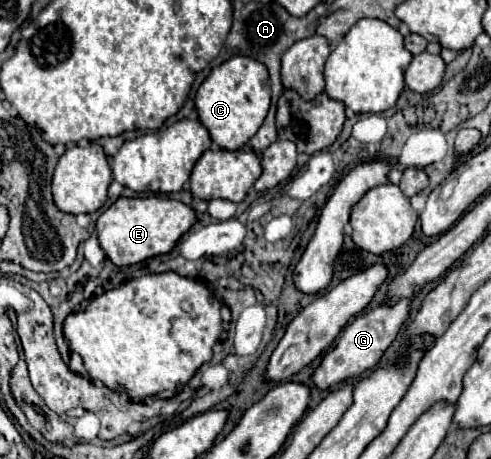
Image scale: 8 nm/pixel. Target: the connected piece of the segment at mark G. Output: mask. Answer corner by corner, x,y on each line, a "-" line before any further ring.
401,299
397,305
393,307
385,307
385,305
379,305
375,309
371,309
367,315
363,317
357,317
353,319
345,329
343,329
343,335
339,337
337,345
323,357
321,365
315,369
315,373
311,375
311,381
317,389
325,391
325,389
331,389
333,385
337,383
343,383
347,379
353,379
353,377
359,377
361,373
373,369
381,355
385,353
385,349
393,343
397,331
401,329
403,321
407,319
409,315
409,301
411,299

